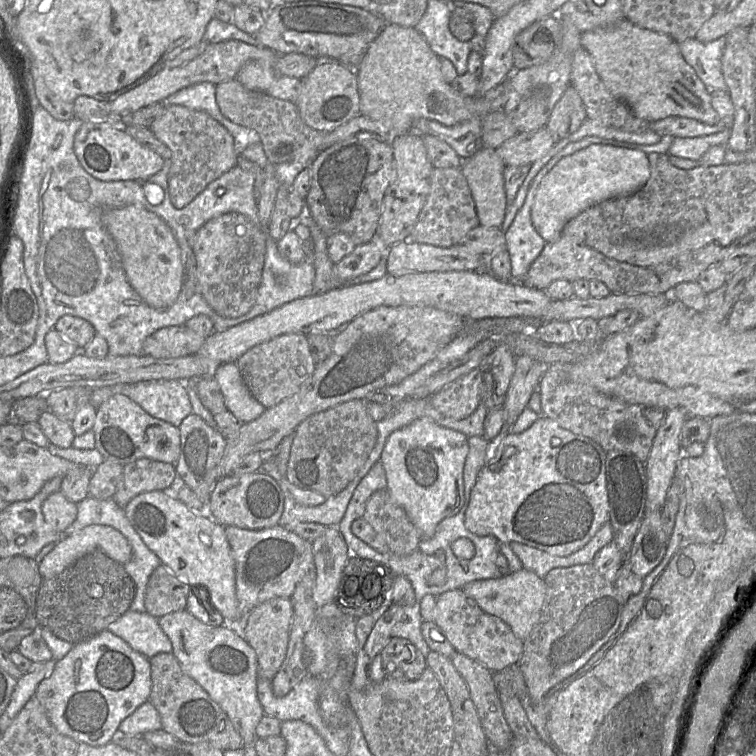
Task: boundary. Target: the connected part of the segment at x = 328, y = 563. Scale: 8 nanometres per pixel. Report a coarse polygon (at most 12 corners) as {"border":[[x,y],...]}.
{"border":[[338,526],[312,541],[313,599],[334,602],[348,560]]}

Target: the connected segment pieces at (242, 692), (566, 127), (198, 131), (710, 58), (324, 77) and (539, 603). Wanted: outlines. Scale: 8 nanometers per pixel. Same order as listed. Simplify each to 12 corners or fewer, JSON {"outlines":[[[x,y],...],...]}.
{"outlines":[[[160,617],[183,671],[254,748],[257,657],[229,627]],[[569,85],[545,127],[557,143],[586,118],[579,93]],[[165,104],[149,129],[171,151],[168,188],[185,207],[237,166],[229,131]],[[726,37],[679,42],[707,89],[728,91],[721,64]],[[321,59],[294,102],[330,132],[360,114],[357,68]],[[522,569],[467,583],[464,594],[524,641],[544,579]]]}

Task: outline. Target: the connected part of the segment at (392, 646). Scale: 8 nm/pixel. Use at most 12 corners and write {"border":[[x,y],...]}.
{"border":[[404,638],[380,655],[386,678],[414,681],[425,657]]}

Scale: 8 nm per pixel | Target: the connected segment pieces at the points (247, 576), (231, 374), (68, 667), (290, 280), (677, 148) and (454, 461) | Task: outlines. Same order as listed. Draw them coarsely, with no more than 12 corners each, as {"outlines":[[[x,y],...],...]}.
{"outlines":[[[278,525],[224,527],[239,618],[290,599],[307,541]],[[235,362],[213,378],[226,409],[241,423],[266,410],[250,393]],[[105,630],[35,697],[77,743],[113,741],[149,700],[149,658]],[[268,235],[256,301],[246,314],[209,317],[213,332],[314,292],[310,260],[292,264]],[[730,130],[674,137],[668,154],[699,161],[712,146],[726,146]],[[428,417],[387,438],[387,491],[422,538],[462,508],[465,434]]]}

